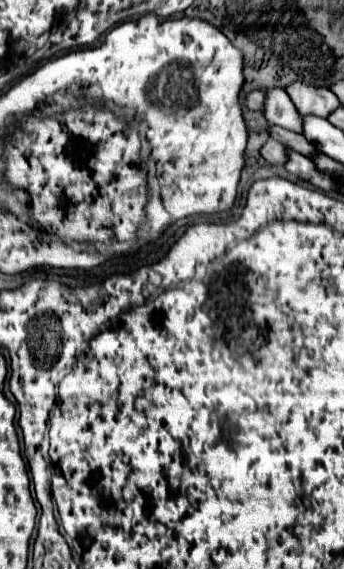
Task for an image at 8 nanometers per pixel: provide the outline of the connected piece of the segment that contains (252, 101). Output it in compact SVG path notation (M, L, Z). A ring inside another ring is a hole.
M252 91L246 97L246 107L250 107L250 109L262 109L264 101L266 101L266 91Z

